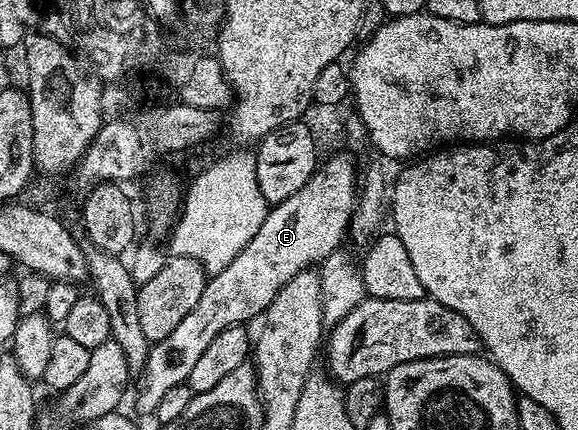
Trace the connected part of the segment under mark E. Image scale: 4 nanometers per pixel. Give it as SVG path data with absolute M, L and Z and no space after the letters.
M333 156L322 163L313 176L303 186L303 190L295 190L287 202L272 205L265 213L263 226L259 226L255 238L243 246L239 254L223 270L212 273L205 281L203 294L199 294L199 302L195 302L195 310L167 334L167 338L156 341L147 354L147 362L140 369L142 388L137 392L137 408L141 412L156 413L159 401L175 386L186 383L195 367L195 361L201 357L203 350L211 346L211 342L218 334L223 334L231 326L248 325L248 320L256 321L275 302L275 294L295 278L295 274L308 272L314 266L320 265L333 252L342 247L341 239L349 232L349 220L353 217L353 207L357 204L359 195L359 172L353 169L353 164L345 156Z

